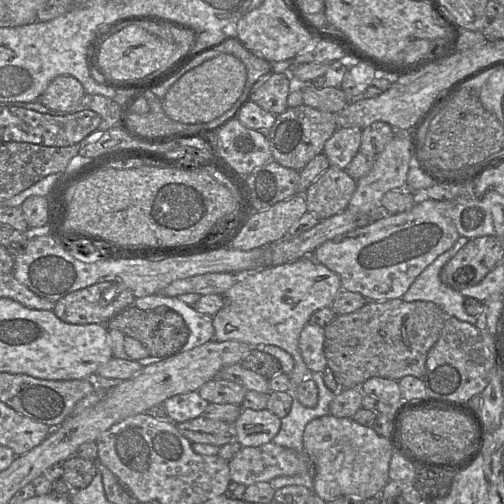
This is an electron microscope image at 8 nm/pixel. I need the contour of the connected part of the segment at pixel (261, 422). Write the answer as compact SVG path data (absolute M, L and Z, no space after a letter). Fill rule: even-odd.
M242 409L235 422L236 441L241 447L257 447L269 442L278 434L281 419L267 409Z

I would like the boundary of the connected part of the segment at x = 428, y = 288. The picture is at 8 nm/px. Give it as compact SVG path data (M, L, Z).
M459 238L459 243L452 249L439 255L415 279L402 296L406 302L429 301L440 306L448 317L475 325L477 319L469 315L464 308L465 296L443 283L441 270L444 265L468 242L468 238Z

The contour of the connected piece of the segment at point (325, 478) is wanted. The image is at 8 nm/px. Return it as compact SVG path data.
M328 414L313 419L304 429L303 447L310 461L310 472L313 478L312 492L325 502L342 496L362 499L379 496L390 481L389 465L395 451L391 440L379 436L372 427L363 426L353 418L339 418Z

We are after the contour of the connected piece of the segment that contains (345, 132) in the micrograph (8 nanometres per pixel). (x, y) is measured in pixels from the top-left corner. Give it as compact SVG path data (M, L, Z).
M338 128L325 143L323 153L330 165L345 169L360 151L362 129Z

